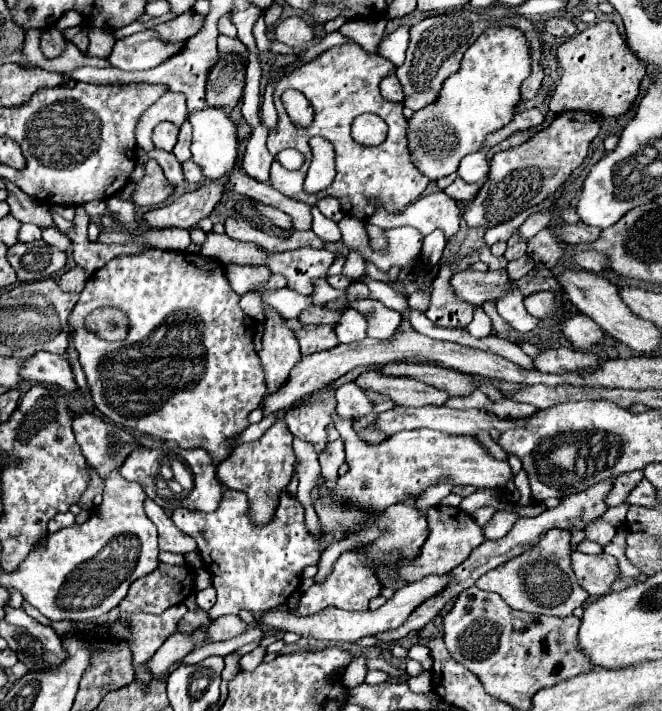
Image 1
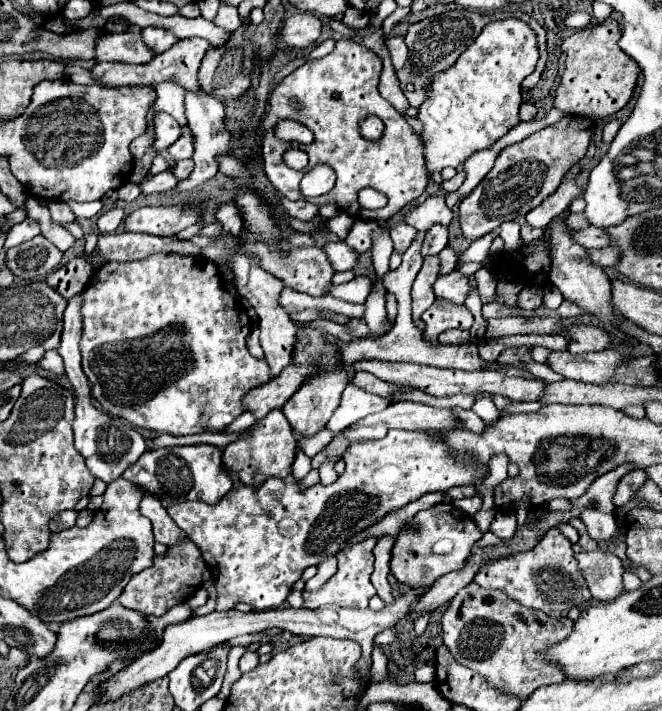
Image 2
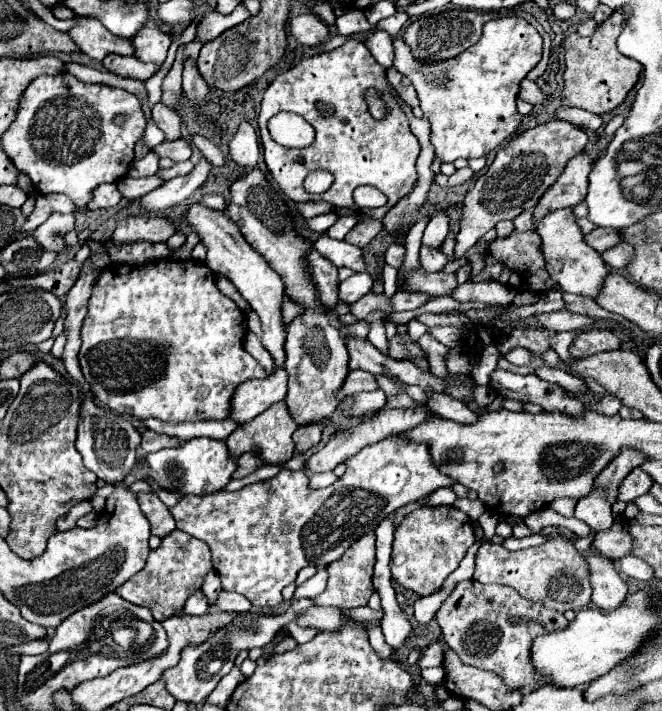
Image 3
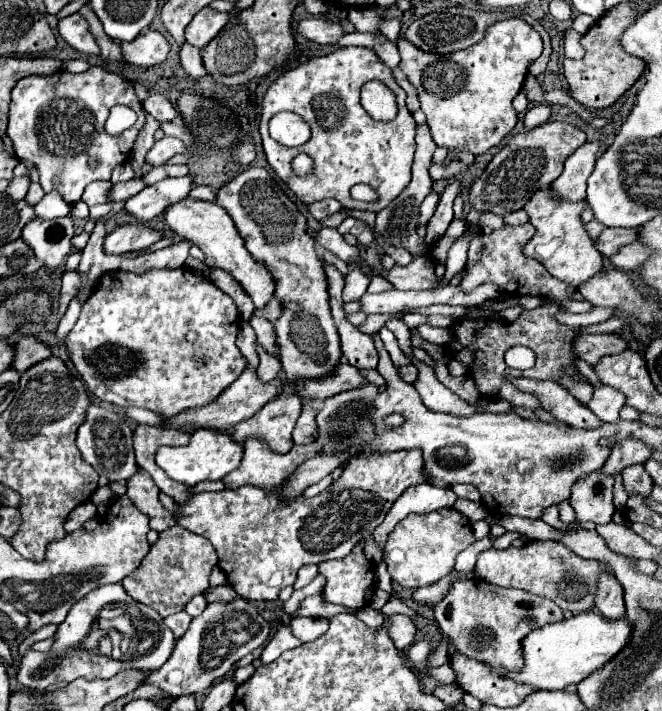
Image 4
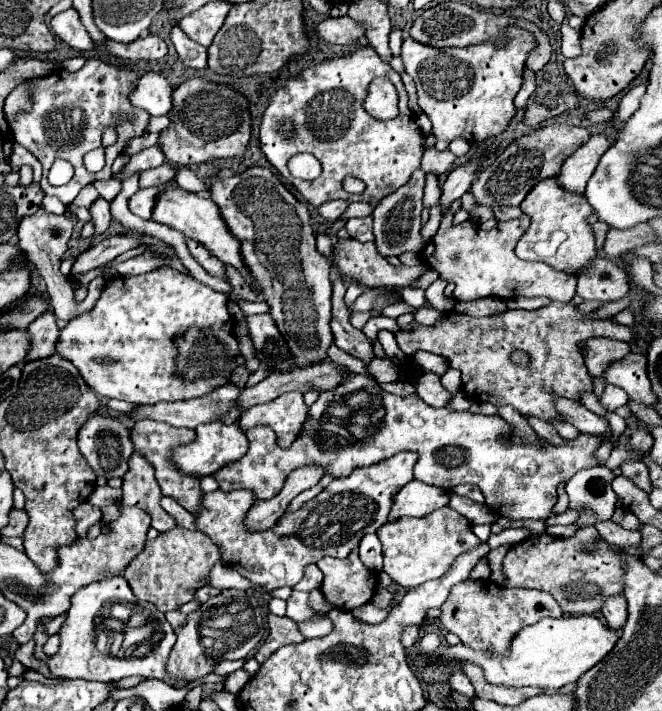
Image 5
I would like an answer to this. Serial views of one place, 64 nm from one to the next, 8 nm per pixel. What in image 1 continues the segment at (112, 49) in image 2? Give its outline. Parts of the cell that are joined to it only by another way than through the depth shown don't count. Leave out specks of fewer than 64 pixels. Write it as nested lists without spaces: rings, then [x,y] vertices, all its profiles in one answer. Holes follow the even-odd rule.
[[[144,30],[116,40],[108,60],[120,70],[150,70],[184,50],[184,44],[186,42],[166,42],[154,30]]]

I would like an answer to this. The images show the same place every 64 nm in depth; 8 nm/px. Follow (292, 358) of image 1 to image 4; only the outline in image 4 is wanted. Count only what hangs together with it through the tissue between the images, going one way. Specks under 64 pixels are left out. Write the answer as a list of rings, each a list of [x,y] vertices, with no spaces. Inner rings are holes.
[[[186,198],[178,204],[172,204],[164,212],[164,222],[178,236],[192,240],[200,250],[204,250],[204,254],[206,254],[204,264],[210,270],[216,270],[216,268],[226,270],[252,298],[256,308],[264,308],[274,298],[274,290],[276,290],[274,276],[258,260],[254,260],[252,254],[244,248],[244,240],[240,238],[236,226],[232,224],[232,218],[228,216],[228,212],[222,206],[218,206],[214,202],[200,202],[194,198]]]

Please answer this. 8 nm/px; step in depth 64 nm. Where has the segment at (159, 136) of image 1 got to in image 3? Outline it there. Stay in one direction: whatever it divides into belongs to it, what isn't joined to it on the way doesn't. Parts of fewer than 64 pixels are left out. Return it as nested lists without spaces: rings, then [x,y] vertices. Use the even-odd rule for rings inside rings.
[[[156,104],[152,108],[152,120],[154,124],[164,132],[164,142],[172,142],[180,138],[180,118],[176,112],[166,108],[164,104]],[[150,150],[144,158],[131,163],[128,175],[134,178],[154,175],[159,169],[158,164],[158,157],[152,150]]]

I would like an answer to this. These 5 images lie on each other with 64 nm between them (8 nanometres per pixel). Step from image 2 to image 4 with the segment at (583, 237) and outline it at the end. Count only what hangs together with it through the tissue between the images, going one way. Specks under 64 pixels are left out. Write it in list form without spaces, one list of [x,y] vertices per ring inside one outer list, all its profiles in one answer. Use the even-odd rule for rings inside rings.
[[[604,228],[600,236],[594,240],[596,250],[600,250],[602,256],[612,256],[618,248],[636,242],[636,232],[630,228]]]

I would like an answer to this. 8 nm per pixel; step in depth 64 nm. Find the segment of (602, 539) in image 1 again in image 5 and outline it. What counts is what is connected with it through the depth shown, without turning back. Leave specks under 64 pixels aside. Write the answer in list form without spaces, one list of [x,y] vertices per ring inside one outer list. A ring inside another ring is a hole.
[[[606,466],[582,469],[577,472],[566,484],[566,494],[570,496],[570,508],[572,510],[592,510],[596,520],[604,522],[610,520],[616,506],[616,494],[612,490],[614,474]]]

